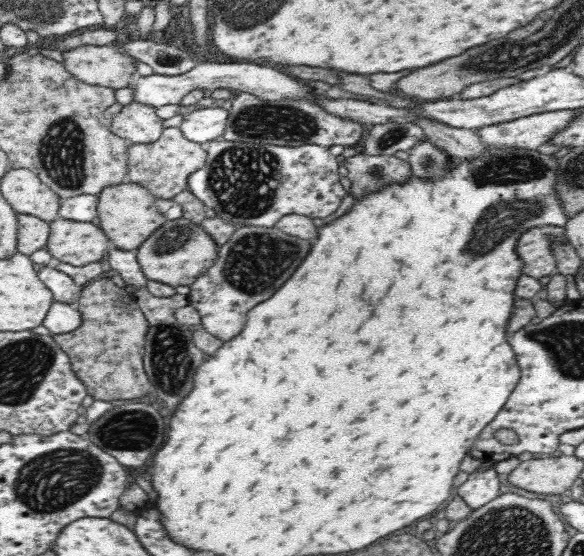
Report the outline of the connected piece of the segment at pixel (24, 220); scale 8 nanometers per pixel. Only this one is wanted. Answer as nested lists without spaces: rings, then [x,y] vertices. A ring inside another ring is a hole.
[[[18,214],[17,252],[31,256],[45,248],[50,235],[50,222],[33,215]]]

